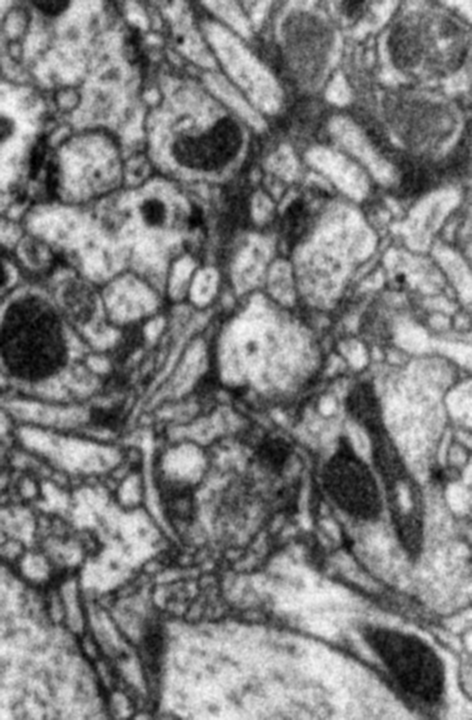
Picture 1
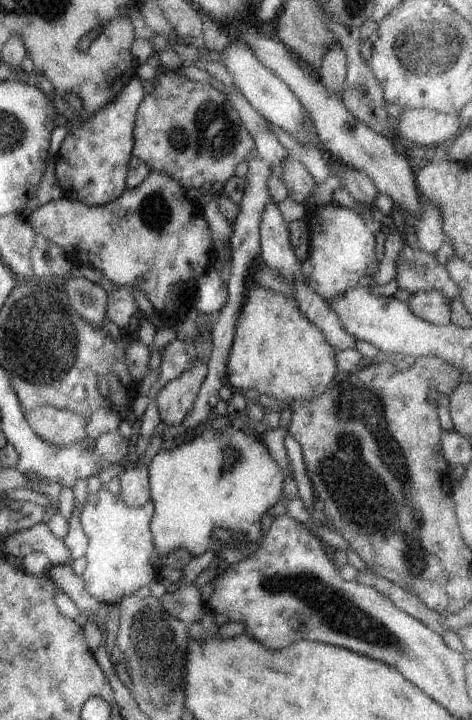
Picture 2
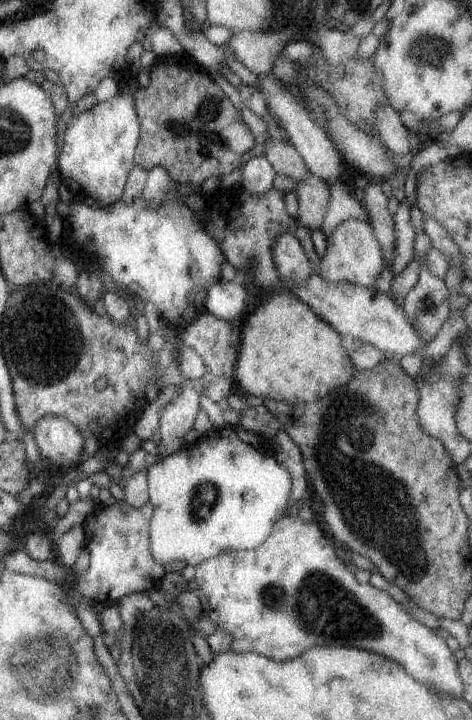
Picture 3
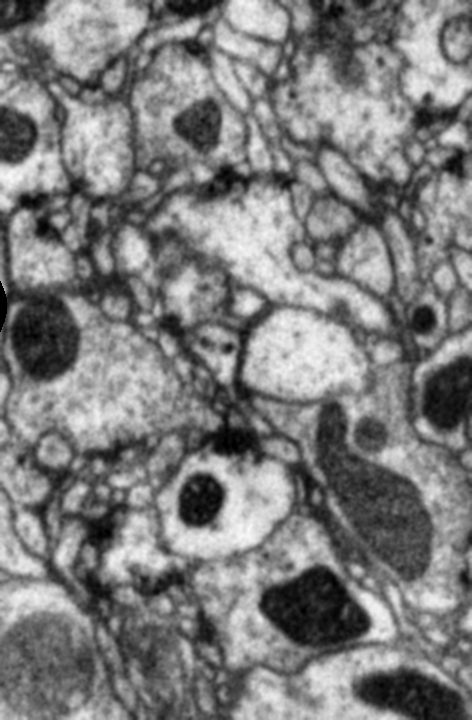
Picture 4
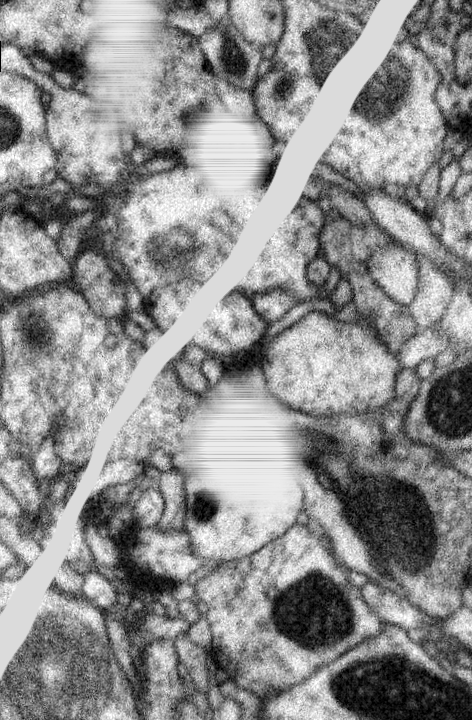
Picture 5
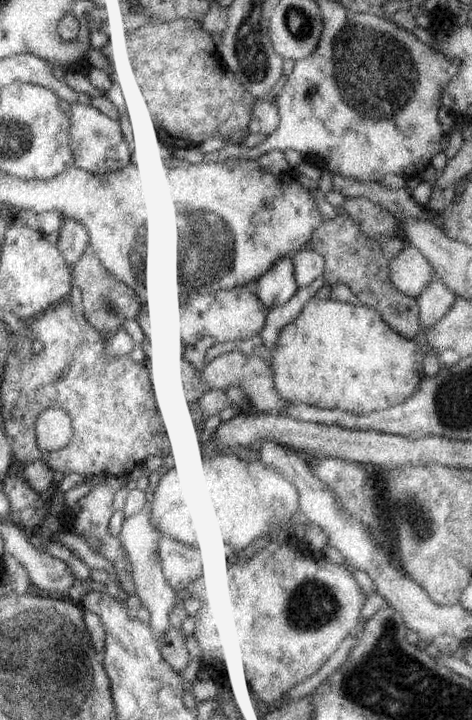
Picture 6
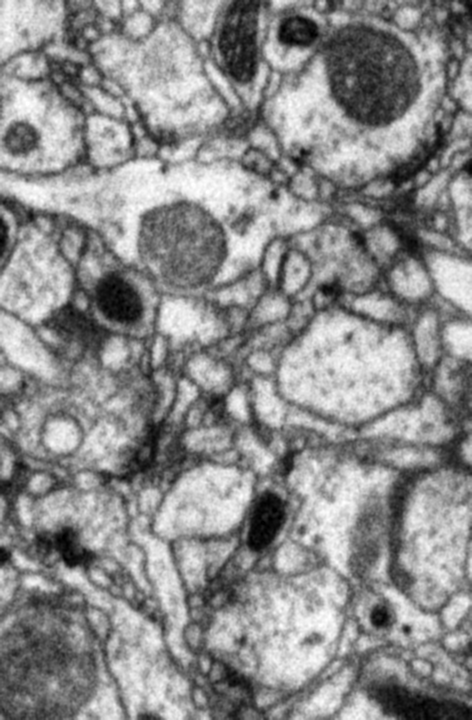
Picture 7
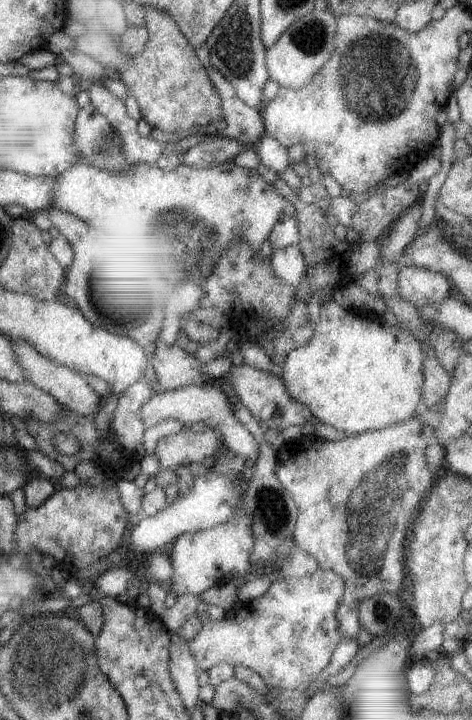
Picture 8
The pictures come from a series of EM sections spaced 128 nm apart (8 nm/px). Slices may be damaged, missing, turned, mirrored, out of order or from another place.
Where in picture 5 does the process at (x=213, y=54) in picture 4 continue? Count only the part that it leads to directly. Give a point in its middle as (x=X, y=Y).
(x=240, y=104)

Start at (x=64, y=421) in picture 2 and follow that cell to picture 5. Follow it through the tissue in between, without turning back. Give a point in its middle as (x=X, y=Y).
(x=44, y=464)

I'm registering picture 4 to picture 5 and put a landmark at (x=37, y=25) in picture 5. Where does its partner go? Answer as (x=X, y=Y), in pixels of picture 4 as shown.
(x=54, y=35)

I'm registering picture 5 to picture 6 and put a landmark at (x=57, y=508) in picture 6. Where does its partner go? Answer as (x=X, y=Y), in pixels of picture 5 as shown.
(x=58, y=504)

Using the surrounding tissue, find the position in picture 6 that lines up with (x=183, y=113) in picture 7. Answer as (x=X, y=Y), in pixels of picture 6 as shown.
(x=194, y=111)

